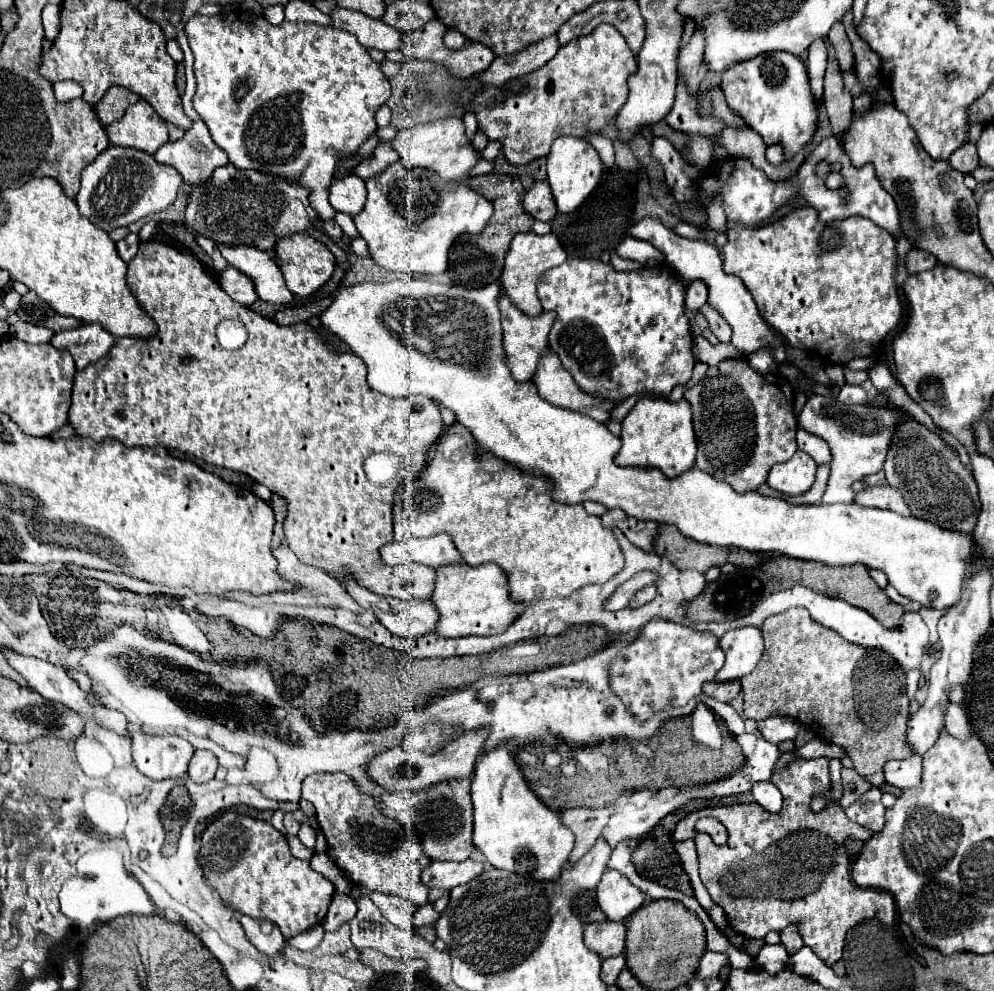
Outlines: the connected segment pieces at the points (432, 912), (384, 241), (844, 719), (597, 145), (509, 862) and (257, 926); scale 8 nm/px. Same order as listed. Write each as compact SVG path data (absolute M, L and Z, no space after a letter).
M423 904L423 906L417 910L415 918L413 918L413 926L429 926L429 924L437 922L439 916L441 916L441 914L433 908L433 904Z
M401 162L387 166L381 174L367 180L367 200L359 214L353 216L359 236L367 242L369 256L385 270L401 274L443 274L447 270L447 252L453 240L463 234L479 234L493 214L493 204L469 188L467 182L445 182L433 170L407 170Z
M789 608L777 616L769 616L761 626L765 652L757 668L741 680L743 712L751 720L765 720L769 716L789 716L811 728L823 742L845 750L853 760L853 768L873 786L881 786L883 764L889 760L909 758L905 744L905 726L909 720L909 698L905 696L905 672L893 660L883 660L879 652L849 644L837 632L817 624L805 608Z
M601 134L589 136L589 142L591 142L591 146L599 152L599 156L601 156L601 160L603 160L605 168L607 168L607 170L615 168L615 150L613 150L613 142L611 142L609 138L601 136Z
M507 742L499 746L497 750L491 750L479 758L475 764L475 776L471 784L471 798L475 808L475 830L473 830L473 844L479 848L485 858L499 870L517 872L521 876L531 876L535 880L557 880L563 866L567 864L567 858L573 850L573 832L561 822L559 814L547 808L535 792L529 788L521 766L517 762L517 750L519 744Z
M241 916L239 918L243 932L247 936L247 940L265 956L273 956L277 952L283 950L285 946L285 938L281 936L279 928L273 926L273 922L269 920L253 920L249 916Z

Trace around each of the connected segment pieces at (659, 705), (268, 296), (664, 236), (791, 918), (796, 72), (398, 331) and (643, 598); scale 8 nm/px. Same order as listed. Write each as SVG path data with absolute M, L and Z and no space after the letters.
M655 616L647 620L639 636L609 662L609 686L617 698L625 702L629 714L635 716L637 722L645 722L663 708L685 706L691 698L701 694L703 684L715 678L723 662L725 654L715 634L697 632Z
M219 246L219 250L231 266L255 282L261 300L271 304L287 304L293 300L279 266L265 250L257 250L255 246Z
M645 216L641 218L639 222L635 222L635 226L629 228L629 236L633 238L639 238L639 240L647 240L651 242L653 246L657 246L667 262L677 270L681 272L683 278L687 280L703 280L709 288L709 304L719 310L723 314L723 318L731 324L733 328L733 338L731 338L731 344L735 344L739 350L751 354L751 352L757 352L757 350L763 350L763 348L769 348L773 352L773 358L777 364L787 364L787 354L785 354L785 344L783 344L783 338L781 334L777 334L769 324L765 324L765 320L761 318L757 306L755 306L755 300L751 298L749 290L743 286L743 282L737 278L737 276L731 276L731 274L725 274L723 272L723 260L721 260L721 254L717 252L715 246L711 246L709 242L705 240L689 240L689 238L681 238L677 236L673 230L665 228L661 224L659 218L655 216Z
M797 758L795 762L789 762L787 766L773 772L773 784L783 794L781 812L769 814L757 802L705 808L705 810L687 814L677 824L673 832L673 840L683 842L687 838L697 836L693 826L699 818L703 816L717 818L727 828L729 840L723 846L715 846L707 834L697 836L697 854L699 854L699 866L701 866L699 874L711 900L723 908L729 926L735 932L745 934L749 938L765 938L767 932L771 930L781 932L783 928L799 920L799 932L805 940L805 946L809 946L827 966L833 966L843 956L847 930L857 926L861 920L869 920L869 918L875 918L883 924L891 924L893 922L891 918L895 918L895 902L889 892L865 890L865 888L859 888L851 880L849 856L843 842L849 836L857 840L869 840L871 830L857 826L855 822L849 822L849 818L845 816L839 804L831 804L819 814L815 814L809 808L809 802L815 794L823 794L829 790L829 758L813 758L813 760Z
M767 52L737 62L723 72L721 90L733 114L743 118L743 122L763 138L765 146L783 146L785 162L793 160L801 148L813 142L819 128L819 104L811 92L805 62L799 56L789 52Z
M391 280L391 282L383 282L383 284L377 284L377 282L361 282L361 284L353 284L353 286L343 286L333 302L329 304L329 308L319 316L321 320L321 328L323 332L327 334L327 338L339 342L339 344L345 344L347 350L355 356L359 356L365 366L367 366L367 382L369 382L369 388L371 390L379 390L381 394L385 396L393 396L393 398L409 398L409 396L417 396L417 394L423 394L431 400L435 400L437 404L441 406L447 406L449 410L455 412L455 418L459 424L463 424L475 438L475 444L477 444L477 452L479 454L493 454L513 466L517 466L517 470L521 470L523 474L533 474L537 478L545 478L551 482L553 486L553 500L559 500L561 504L577 504L577 502L587 502L587 500L595 500L595 502L601 502L603 506L607 506L609 510L611 508L623 508L629 516L633 518L639 518L639 520L653 520L653 522L659 522L659 524L673 524L681 530L681 534L697 540L697 542L703 542L703 544L711 544L711 546L729 546L729 548L741 548L741 550L749 550L749 552L779 552L779 554L785 554L785 556L791 556L791 558L801 558L801 560L817 560L817 562L825 562L825 564L831 564L831 566L839 566L839 564L865 564L867 568L879 568L887 574L889 578L889 584L903 596L909 596L911 600L919 602L921 606L925 608L933 608L933 610L945 610L949 606L953 606L959 596L961 596L961 588L965 584L965 560L967 558L973 558L973 538L971 534L961 534L961 532L953 532L953 530L945 530L941 526L933 526L931 522L925 522L925 520L919 520L919 518L905 518L897 512L891 512L891 510L881 510L881 508L863 508L863 506L857 506L855 502L853 504L831 504L831 506L823 506L823 504L789 504L787 500L783 498L767 498L767 496L761 496L757 492L751 492L747 490L745 494L737 494L727 482L719 482L715 480L713 476L697 470L697 468L691 468L691 470L685 470L685 474L679 474L677 478L665 478L665 474L661 474L661 470L637 470L637 468L623 468L623 466L617 466L613 462L613 456L617 454L617 450L621 448L621 442L617 436L613 436L605 424L577 412L577 410L565 410L565 408L559 408L559 406L553 406L549 404L547 400L541 400L539 398L539 392L535 388L533 382L525 382L525 384L519 384L513 380L513 376L509 374L509 368L505 366L505 352L501 350L501 312L499 312L499 306L497 306L497 298L501 294L501 286L499 282L493 282L485 288L463 288L463 286L449 286L449 284L441 284L441 282L431 282L431 280Z
M651 584L651 586L645 586L645 588L641 588L633 598L631 598L631 602L629 602L629 608L639 608L639 606L643 606L643 604L647 604L647 602L651 602L655 598L655 584Z

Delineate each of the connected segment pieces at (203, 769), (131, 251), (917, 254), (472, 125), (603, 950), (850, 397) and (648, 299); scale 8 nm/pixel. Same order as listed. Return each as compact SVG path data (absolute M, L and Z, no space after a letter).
M197 750L189 762L187 776L195 784L205 784L215 776L215 770L217 770L217 758L207 750Z
M127 234L123 240L119 240L117 242L117 250L119 250L119 256L125 260L125 262L129 262L135 254L137 254L137 248L139 248L139 236L137 234Z
M911 248L905 258L905 266L907 266L909 274L931 270L935 264L937 264L937 260L933 258L933 254L929 254L925 250L917 250L917 248Z
M468 112L463 116L463 121L465 124L465 132L468 140L472 142L475 133L477 131L477 119L475 114Z
M593 922L585 926L585 946L597 952L603 960L619 956L625 950L625 924L623 922Z
M845 384L837 396L837 400L841 404L865 404L867 398L865 398L865 390L861 386L849 386Z
M570 258L545 272L537 290L543 310L557 312L557 322L549 332L549 348L559 356L581 390L589 394L617 390L617 400L625 400L633 394L653 390L655 394L669 394L677 384L689 382L695 356L693 334L683 314L685 288L669 270L641 268L635 272L617 272L611 264L600 260Z

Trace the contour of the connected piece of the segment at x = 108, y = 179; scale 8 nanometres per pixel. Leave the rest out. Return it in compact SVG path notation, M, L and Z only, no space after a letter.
M109 146L99 154L95 162L85 166L75 202L79 206L79 212L87 220L109 232L119 226L129 226L131 222L137 222L149 214L161 212L171 206L181 184L183 180L177 170L157 164L151 154L135 148Z

